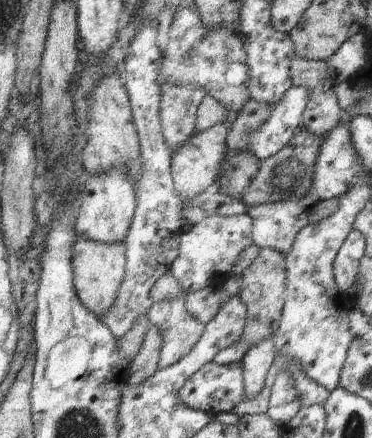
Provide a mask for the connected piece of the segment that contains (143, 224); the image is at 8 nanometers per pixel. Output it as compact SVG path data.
M141 25L137 35L130 43L129 55L126 54L124 72L121 73L129 92L134 110L134 120L142 140L144 168L142 178L138 181L137 207L130 234L126 239L126 278L119 290L116 303L112 308L99 316L117 338L124 338L132 330L140 315L146 314L153 307L151 297L153 286L178 258L182 227L187 221L192 225L211 216L234 216L248 211L246 203L240 198L222 192L217 185L196 195L184 206L180 191L175 187L172 165L174 155L163 133L160 118L161 53L157 49L157 27Z

